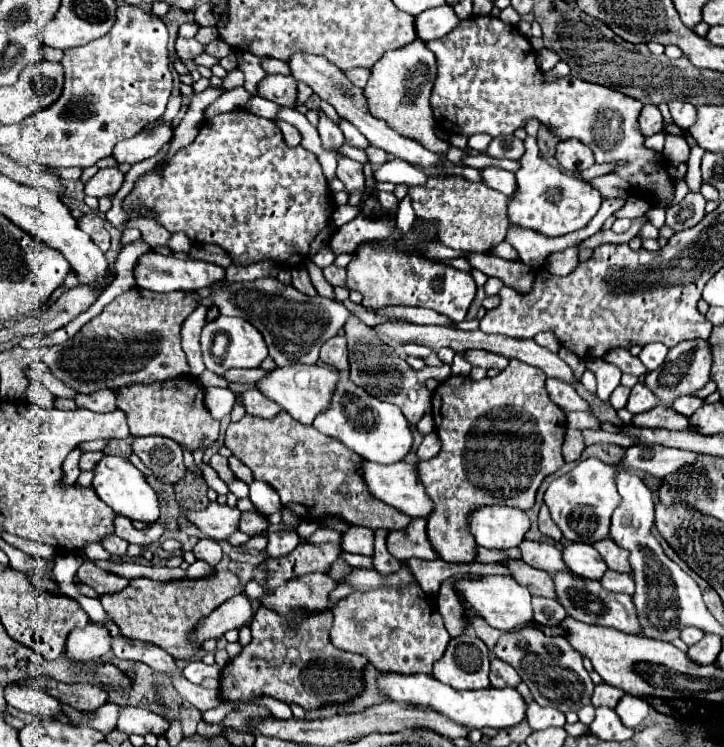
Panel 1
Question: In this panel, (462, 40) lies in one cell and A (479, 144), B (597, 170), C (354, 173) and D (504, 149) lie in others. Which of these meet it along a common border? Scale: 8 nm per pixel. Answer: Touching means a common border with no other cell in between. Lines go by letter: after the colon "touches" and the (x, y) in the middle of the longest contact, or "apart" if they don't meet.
A: touches (480, 132)
B: touches (605, 162)
C: apart
D: touches (502, 135)

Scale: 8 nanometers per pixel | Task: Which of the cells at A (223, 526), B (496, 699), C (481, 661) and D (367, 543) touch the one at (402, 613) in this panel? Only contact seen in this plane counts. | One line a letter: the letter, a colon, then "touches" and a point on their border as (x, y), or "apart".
A: apart
B: touches (407, 673)
C: touches (441, 656)
D: apart

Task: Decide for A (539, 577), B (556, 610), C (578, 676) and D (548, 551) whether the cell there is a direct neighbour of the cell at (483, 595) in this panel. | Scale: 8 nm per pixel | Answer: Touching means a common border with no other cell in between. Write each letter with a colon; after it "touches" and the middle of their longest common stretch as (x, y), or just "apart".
A: touches (522, 584)
B: touches (532, 610)
C: touches (518, 627)
D: apart

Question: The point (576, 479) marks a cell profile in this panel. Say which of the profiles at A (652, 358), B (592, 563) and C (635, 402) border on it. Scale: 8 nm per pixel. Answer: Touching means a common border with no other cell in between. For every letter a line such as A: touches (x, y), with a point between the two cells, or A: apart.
A: apart
B: touches (579, 541)
C: apart

